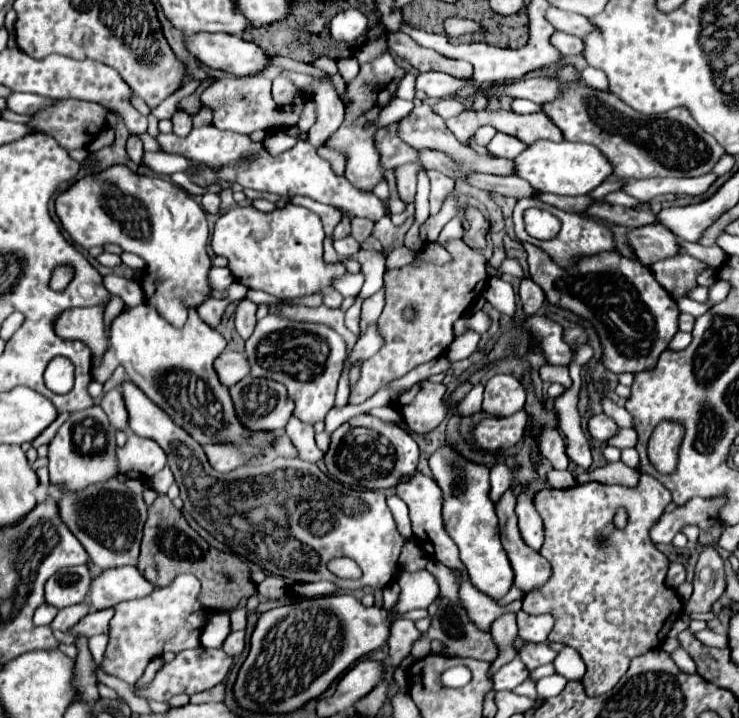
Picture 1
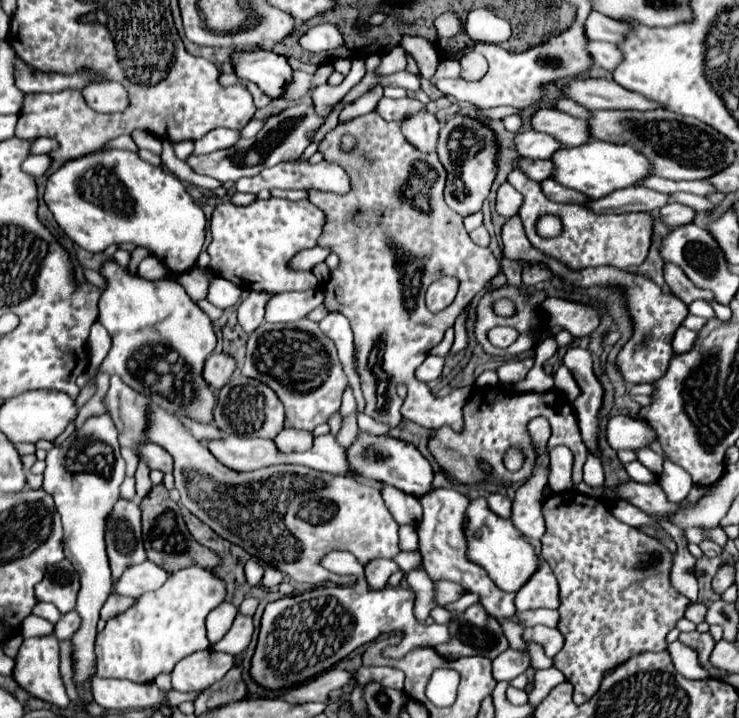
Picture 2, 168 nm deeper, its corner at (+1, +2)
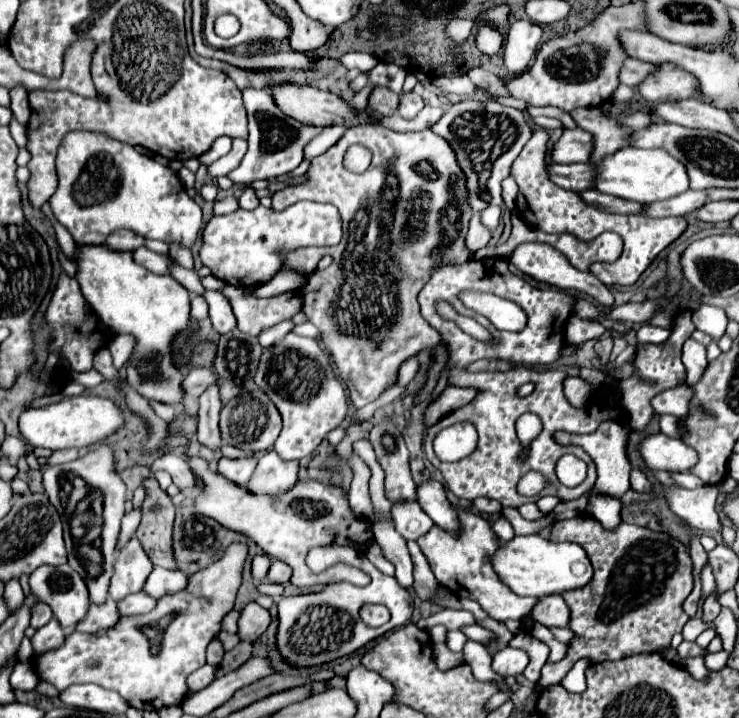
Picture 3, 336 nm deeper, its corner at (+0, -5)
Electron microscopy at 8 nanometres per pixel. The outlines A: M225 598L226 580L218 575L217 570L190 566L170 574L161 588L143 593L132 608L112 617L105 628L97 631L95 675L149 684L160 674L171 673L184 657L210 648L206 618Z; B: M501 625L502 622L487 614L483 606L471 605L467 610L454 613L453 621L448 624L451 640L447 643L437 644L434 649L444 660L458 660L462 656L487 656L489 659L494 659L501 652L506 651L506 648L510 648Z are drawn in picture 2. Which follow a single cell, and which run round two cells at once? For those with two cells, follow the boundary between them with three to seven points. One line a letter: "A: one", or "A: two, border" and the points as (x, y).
A: one
B: one

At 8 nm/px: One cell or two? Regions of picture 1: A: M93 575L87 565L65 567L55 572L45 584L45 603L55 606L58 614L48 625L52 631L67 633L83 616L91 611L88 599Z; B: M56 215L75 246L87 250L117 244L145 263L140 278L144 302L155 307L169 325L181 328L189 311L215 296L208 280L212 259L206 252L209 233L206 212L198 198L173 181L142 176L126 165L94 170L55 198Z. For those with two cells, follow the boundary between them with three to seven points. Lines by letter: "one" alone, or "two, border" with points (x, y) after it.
A: two, border (87, 598), (72, 605), (58, 609)
B: one

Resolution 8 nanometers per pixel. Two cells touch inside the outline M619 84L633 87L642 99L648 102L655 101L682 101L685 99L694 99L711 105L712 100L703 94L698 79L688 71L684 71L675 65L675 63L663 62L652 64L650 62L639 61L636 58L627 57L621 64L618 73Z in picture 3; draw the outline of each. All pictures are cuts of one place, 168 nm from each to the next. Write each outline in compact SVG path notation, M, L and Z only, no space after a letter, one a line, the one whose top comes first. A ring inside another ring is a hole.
M627 57L621 64L618 73L619 84L628 85L628 87L637 87L638 84L656 68L656 64L639 61L636 58Z
M670 62L657 63L656 68L644 76L635 90L648 102L694 99L708 105L712 103L711 98L703 94L694 75Z

